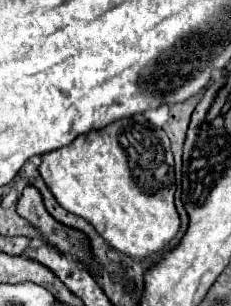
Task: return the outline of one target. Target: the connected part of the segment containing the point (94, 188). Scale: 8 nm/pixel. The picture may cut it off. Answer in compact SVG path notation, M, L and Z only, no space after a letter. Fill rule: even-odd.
M133 115L133 117L127 117L127 119L119 119L119 121L113 121L109 123L105 129L97 129L97 131L89 131L85 135L79 135L71 145L63 147L63 149L55 149L51 153L45 153L43 155L43 163L39 165L39 173L41 177L45 179L47 187L51 189L51 193L55 195L55 199L59 201L59 205L63 209L67 209L69 213L73 215L79 215L83 217L85 221L89 221L97 233L117 251L125 253L127 257L131 259L147 259L159 251L163 251L167 245L169 245L169 239L173 239L179 229L181 229L181 219L179 219L179 213L175 209L175 203L173 203L173 195L175 195L175 175L173 175L173 155L171 155L171 149L169 149L169 139L165 135L163 129L159 127L153 127L143 115Z

